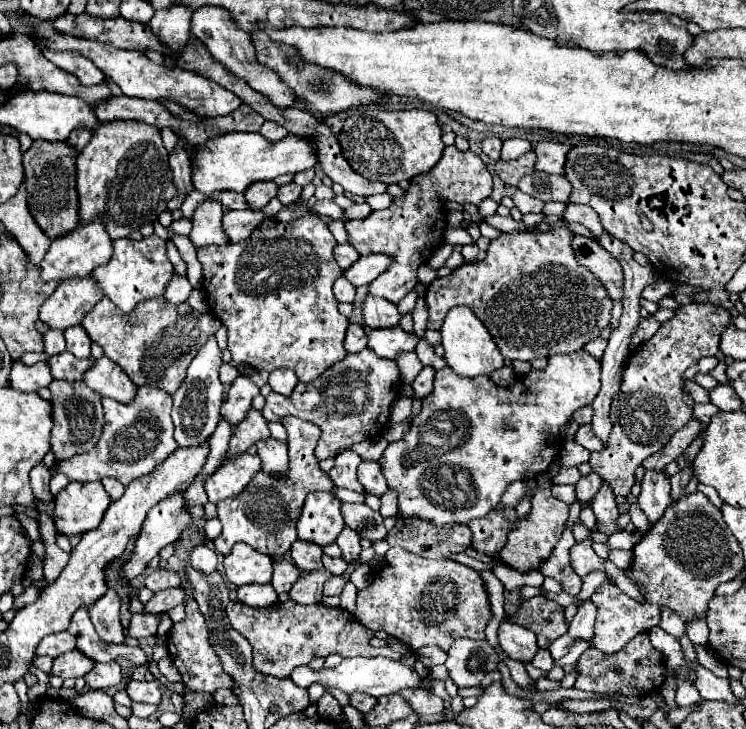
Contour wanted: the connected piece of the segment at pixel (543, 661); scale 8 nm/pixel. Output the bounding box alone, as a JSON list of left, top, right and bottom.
[532,648,554,672]

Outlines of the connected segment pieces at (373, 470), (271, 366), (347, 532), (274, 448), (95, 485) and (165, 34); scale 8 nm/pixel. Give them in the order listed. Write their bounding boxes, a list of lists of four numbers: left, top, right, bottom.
[[358,460,388,496],[198,214,348,382],[336,526,360,562],[256,438,288,480],[54,482,110,536],[150,4,190,52]]

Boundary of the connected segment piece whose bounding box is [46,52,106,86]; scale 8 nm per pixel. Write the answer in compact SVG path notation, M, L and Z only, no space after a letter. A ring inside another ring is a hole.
M62 52L62 54L46 54L46 58L50 62L54 62L58 68L62 70L68 70L70 74L78 76L78 80L86 86L92 86L92 84L100 84L104 82L104 74L102 70L98 70L88 58L76 54L76 52Z

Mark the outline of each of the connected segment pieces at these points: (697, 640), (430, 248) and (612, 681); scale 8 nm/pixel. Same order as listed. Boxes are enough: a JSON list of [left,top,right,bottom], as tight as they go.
[[686,620,708,646],[344,146,492,304],[576,634,664,698]]

